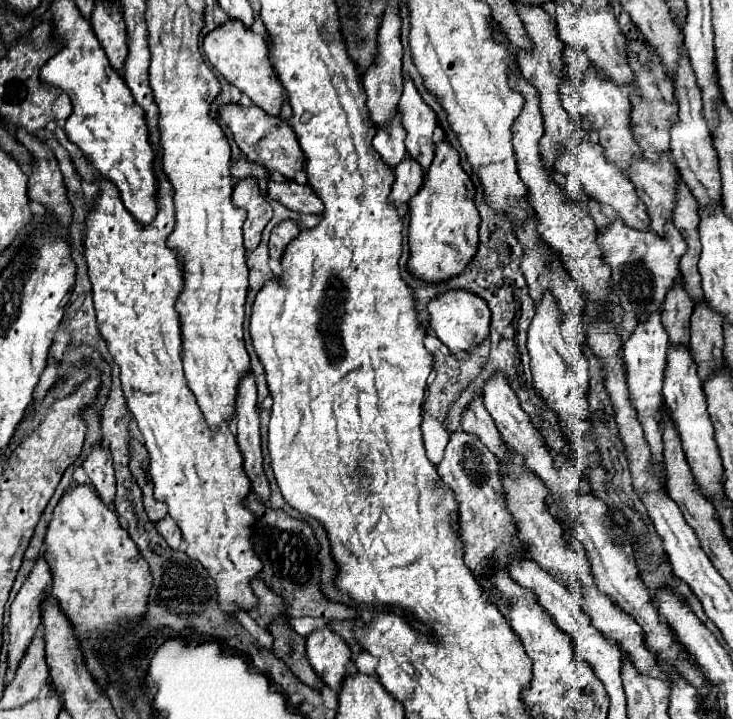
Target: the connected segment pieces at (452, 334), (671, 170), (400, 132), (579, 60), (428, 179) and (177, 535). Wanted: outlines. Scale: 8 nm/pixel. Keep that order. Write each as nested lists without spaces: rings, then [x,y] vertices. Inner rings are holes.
[[[449,290],[449,292],[445,292],[445,294],[431,300],[429,314],[431,314],[431,328],[435,330],[437,338],[453,354],[467,352],[467,350],[479,346],[483,340],[489,338],[491,312],[485,306],[485,302],[481,302],[481,298],[477,298],[475,294],[469,294],[465,290]]]
[[[663,154],[657,164],[641,158],[629,168],[629,180],[633,180],[639,198],[645,202],[651,216],[651,230],[665,236],[665,222],[671,220],[673,208],[677,204],[679,172],[675,162]]]
[[[399,114],[393,118],[393,124],[389,124],[389,128],[385,130],[377,130],[377,136],[373,138],[373,146],[379,152],[379,156],[383,158],[383,162],[393,170],[407,154],[405,154],[405,130],[401,126]]]
[[[571,46],[563,48],[563,56],[565,56],[565,62],[567,62],[569,78],[573,78],[573,82],[579,82],[581,76],[589,70],[589,60],[585,58],[585,54],[581,54],[579,50],[575,50]]]
[[[441,142],[435,148],[435,158],[425,176],[423,188],[409,202],[411,222],[409,222],[409,260],[407,270],[425,280],[427,284],[445,282],[459,276],[469,260],[477,254],[479,238],[479,212],[475,208],[475,186],[471,178],[459,164],[459,154],[447,144]]]
[[[165,516],[159,524],[155,524],[155,528],[157,528],[159,536],[163,536],[167,540],[171,550],[179,550],[181,548],[181,532],[177,530],[177,524],[173,522],[173,518]]]

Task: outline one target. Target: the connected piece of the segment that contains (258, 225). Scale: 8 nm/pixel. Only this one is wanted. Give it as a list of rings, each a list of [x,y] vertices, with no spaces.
[[[249,176],[237,182],[233,190],[233,204],[239,208],[247,210],[247,220],[243,224],[243,234],[245,234],[245,248],[251,252],[259,246],[263,228],[273,216],[273,208],[265,200],[265,196],[259,190],[257,178]]]

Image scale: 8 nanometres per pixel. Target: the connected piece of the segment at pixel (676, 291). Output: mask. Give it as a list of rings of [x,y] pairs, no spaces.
[[[681,280],[669,292],[661,322],[669,334],[669,344],[689,346],[689,318],[693,314],[693,300],[687,296]]]

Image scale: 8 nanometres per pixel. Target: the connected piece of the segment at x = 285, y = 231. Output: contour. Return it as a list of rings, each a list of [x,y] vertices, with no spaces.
[[[291,220],[281,222],[273,232],[271,232],[271,240],[269,240],[269,256],[273,260],[281,260],[285,248],[289,246],[291,240],[295,240],[299,236],[299,226]]]

